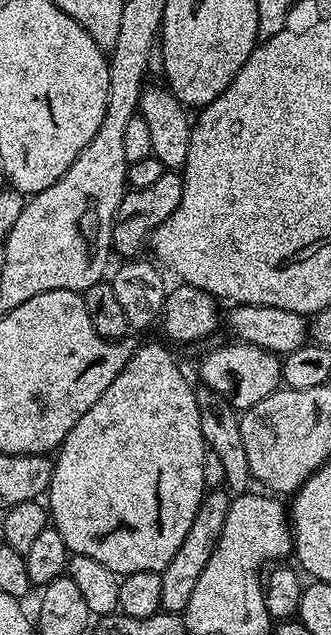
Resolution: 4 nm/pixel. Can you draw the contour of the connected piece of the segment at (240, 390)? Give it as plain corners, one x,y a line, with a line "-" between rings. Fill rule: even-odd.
235,344
206,354
200,365
200,377
207,388
222,395
236,410
243,411
254,407
254,403
262,403
266,395
281,388
282,361
277,354
257,345

